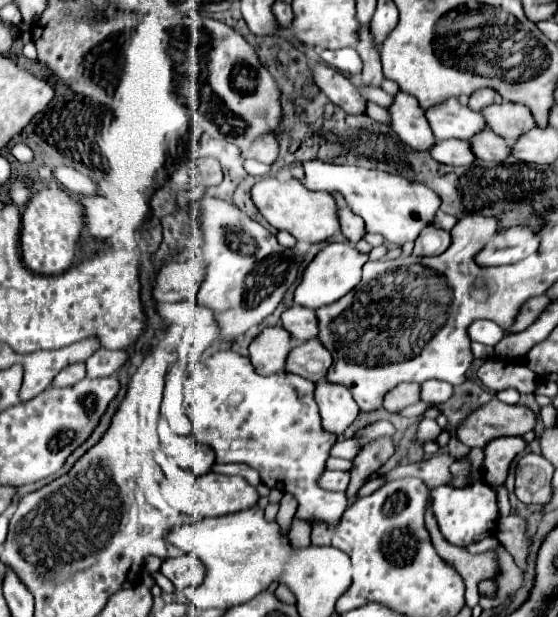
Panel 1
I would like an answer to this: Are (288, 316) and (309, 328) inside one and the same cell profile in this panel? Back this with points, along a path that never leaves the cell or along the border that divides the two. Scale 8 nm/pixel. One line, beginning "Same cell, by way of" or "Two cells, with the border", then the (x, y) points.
Same cell, by way of (302, 322)

